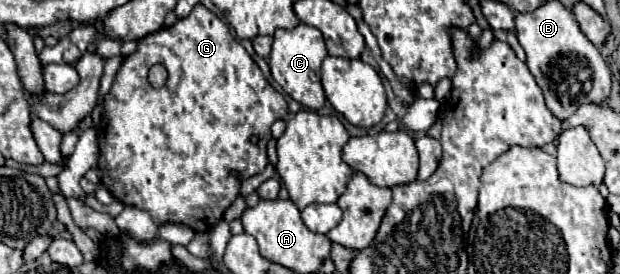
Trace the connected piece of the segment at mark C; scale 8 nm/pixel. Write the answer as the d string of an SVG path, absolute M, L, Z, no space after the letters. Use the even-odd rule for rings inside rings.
M300 23L294 29L278 29L274 33L274 43L270 51L270 73L274 81L290 95L294 97L300 105L308 109L320 109L326 103L326 95L322 89L320 69L324 57L328 55L326 43L322 33L316 27Z

